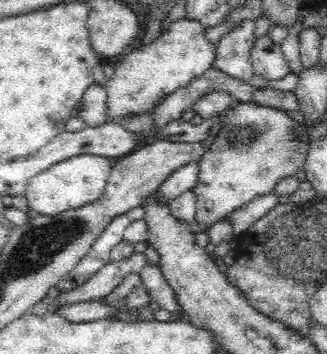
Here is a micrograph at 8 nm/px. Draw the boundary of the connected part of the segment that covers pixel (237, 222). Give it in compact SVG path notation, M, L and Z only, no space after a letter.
M274 192L258 196L251 202L241 206L241 208L232 210L225 218L221 218L219 221L229 221L235 236L238 236L254 222L257 222L261 216L265 216L269 212L278 203L277 197Z

